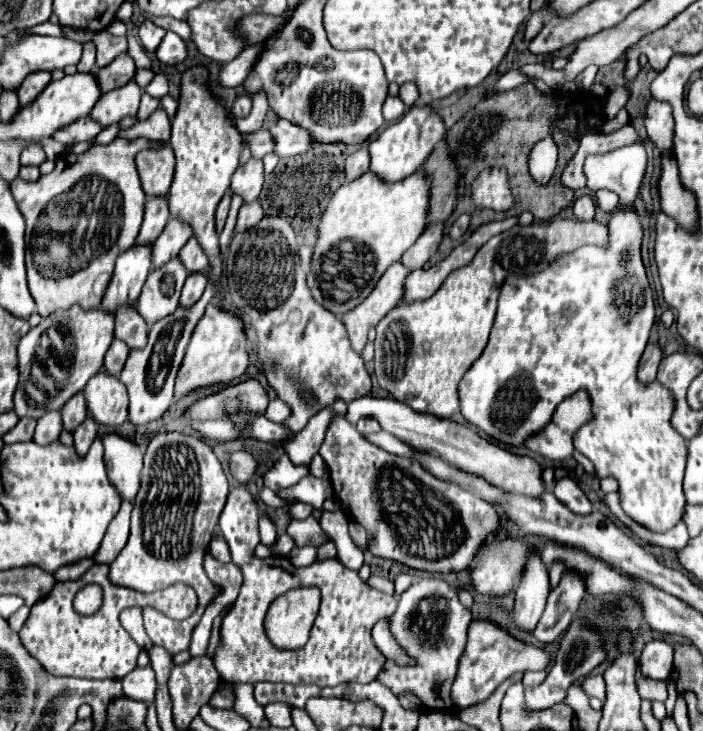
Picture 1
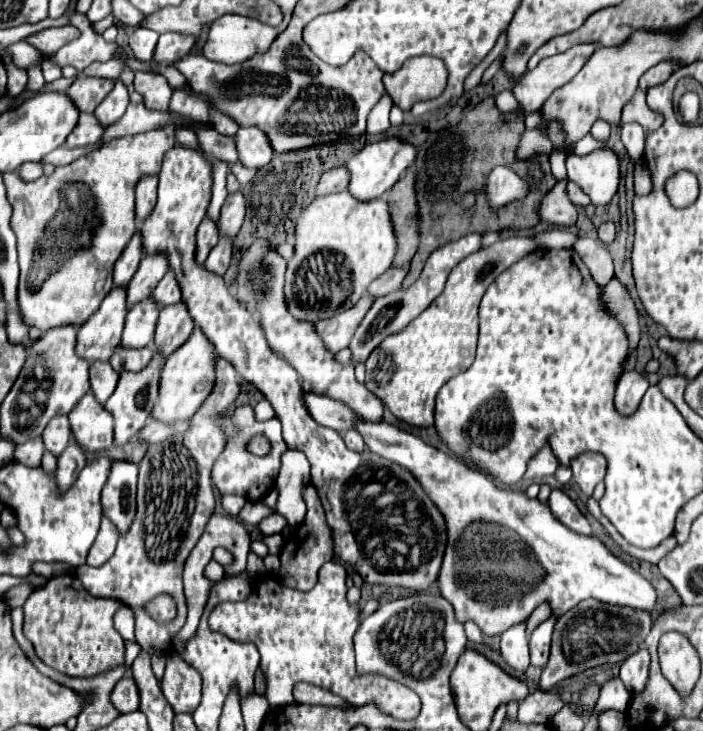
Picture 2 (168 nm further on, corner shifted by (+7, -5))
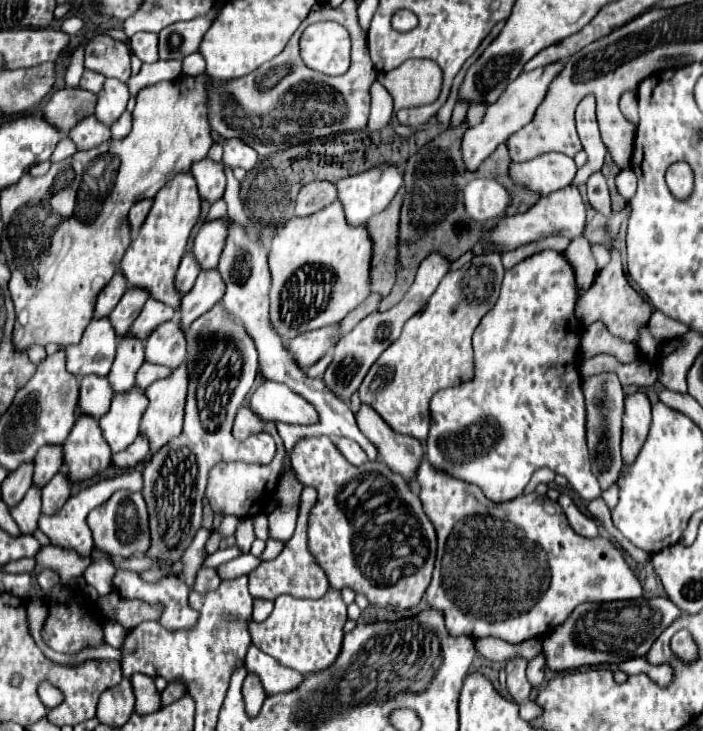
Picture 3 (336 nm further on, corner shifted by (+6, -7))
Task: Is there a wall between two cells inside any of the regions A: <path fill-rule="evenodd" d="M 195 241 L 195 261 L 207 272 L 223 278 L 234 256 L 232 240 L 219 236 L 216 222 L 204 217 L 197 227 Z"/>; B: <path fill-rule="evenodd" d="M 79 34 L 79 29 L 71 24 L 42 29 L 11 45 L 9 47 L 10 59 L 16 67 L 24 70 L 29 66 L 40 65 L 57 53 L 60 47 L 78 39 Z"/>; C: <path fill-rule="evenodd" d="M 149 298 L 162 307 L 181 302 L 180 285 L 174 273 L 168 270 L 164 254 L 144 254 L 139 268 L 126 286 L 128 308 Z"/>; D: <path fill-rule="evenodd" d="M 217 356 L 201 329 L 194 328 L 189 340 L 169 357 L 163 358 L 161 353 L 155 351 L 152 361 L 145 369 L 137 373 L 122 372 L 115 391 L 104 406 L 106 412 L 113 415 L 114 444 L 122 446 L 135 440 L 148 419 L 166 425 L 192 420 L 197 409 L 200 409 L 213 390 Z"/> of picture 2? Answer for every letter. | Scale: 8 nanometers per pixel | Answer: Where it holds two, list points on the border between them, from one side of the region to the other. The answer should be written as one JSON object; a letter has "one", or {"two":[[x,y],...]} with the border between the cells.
{"A":{"two":[[220,236],[211,250],[202,264]]},"B":{"two":[[23,40],[35,48],[47,58]]},"C":{"two":[[168,270],[154,287],[150,295],[151,297]]},"D":{"two":[[166,358],[161,366],[158,381],[158,397],[149,414],[151,418]]}}

